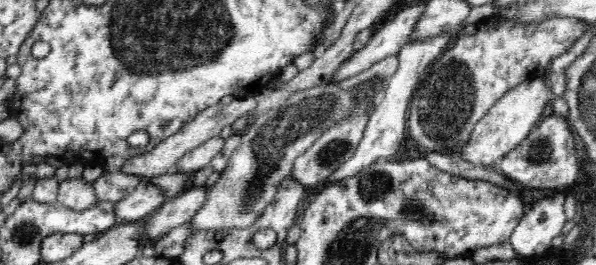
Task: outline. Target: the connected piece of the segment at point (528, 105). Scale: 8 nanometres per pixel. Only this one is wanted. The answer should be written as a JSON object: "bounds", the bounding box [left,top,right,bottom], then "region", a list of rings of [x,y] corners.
{"bounds":[461,75,569,167],"region":[[[541,75],[535,76],[532,80],[515,86],[508,93],[504,94],[498,102],[495,102],[490,110],[476,123],[468,142],[466,142],[461,158],[470,164],[494,167],[503,156],[506,156],[514,147],[518,146],[530,131],[537,126],[544,117],[546,108],[550,108],[552,114],[566,117],[569,114],[569,106],[563,97],[552,93],[550,84]]]}

